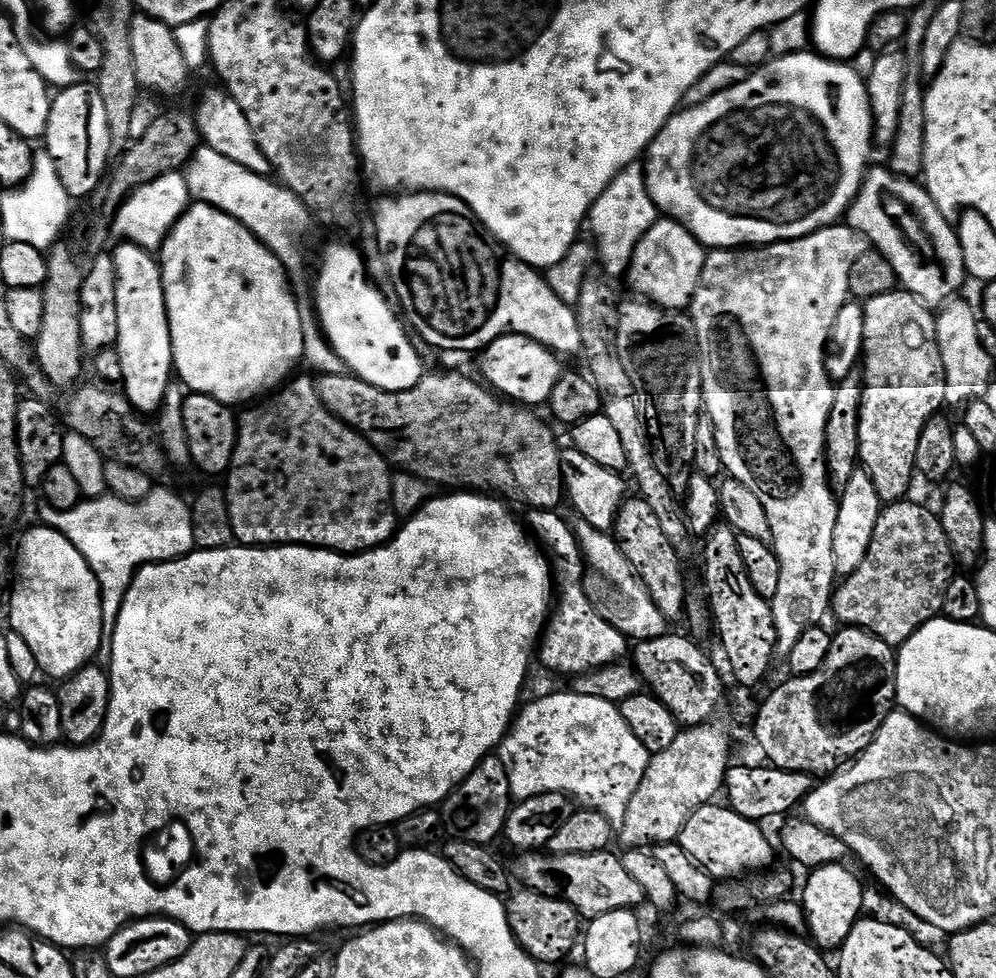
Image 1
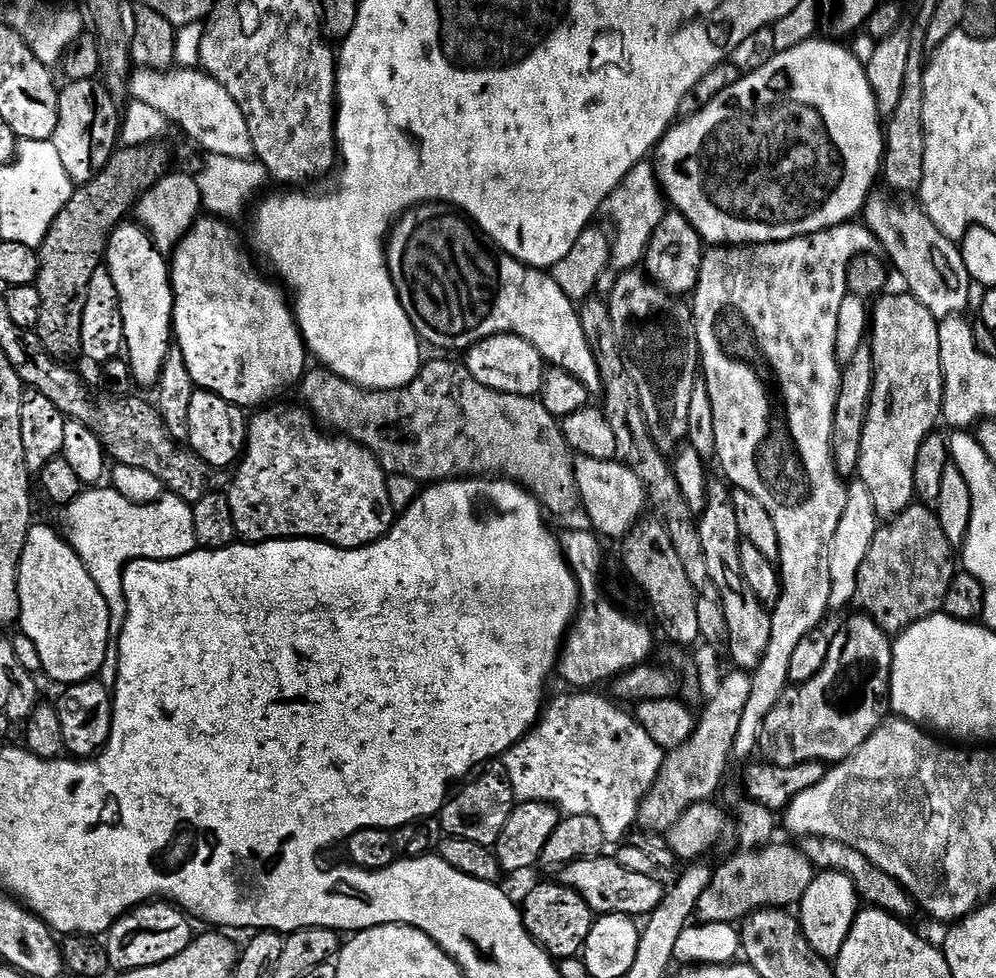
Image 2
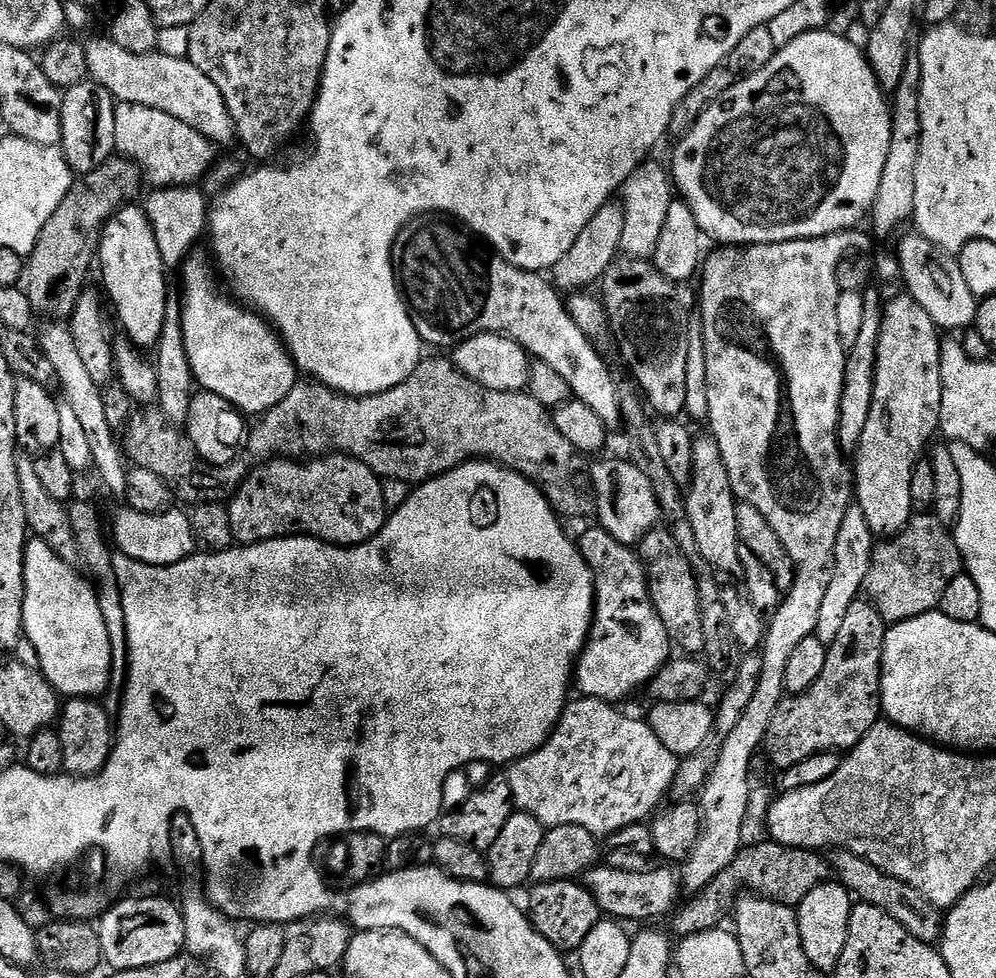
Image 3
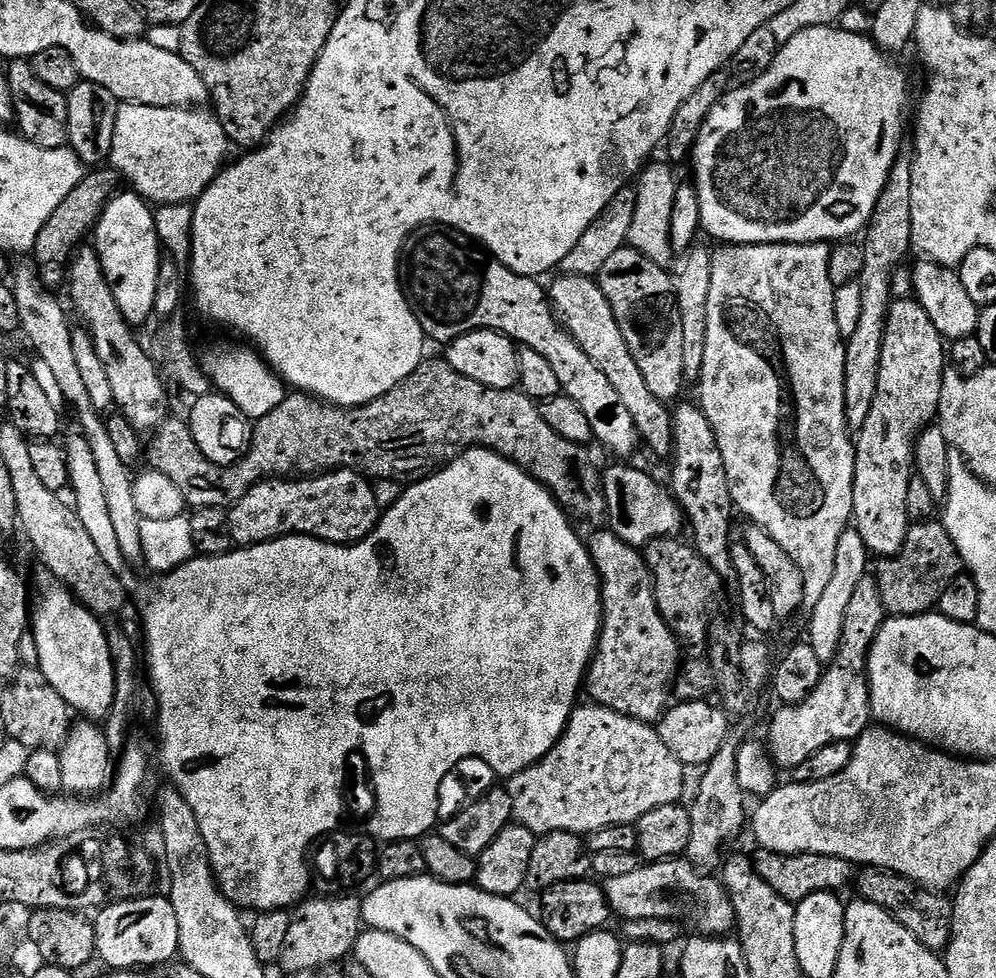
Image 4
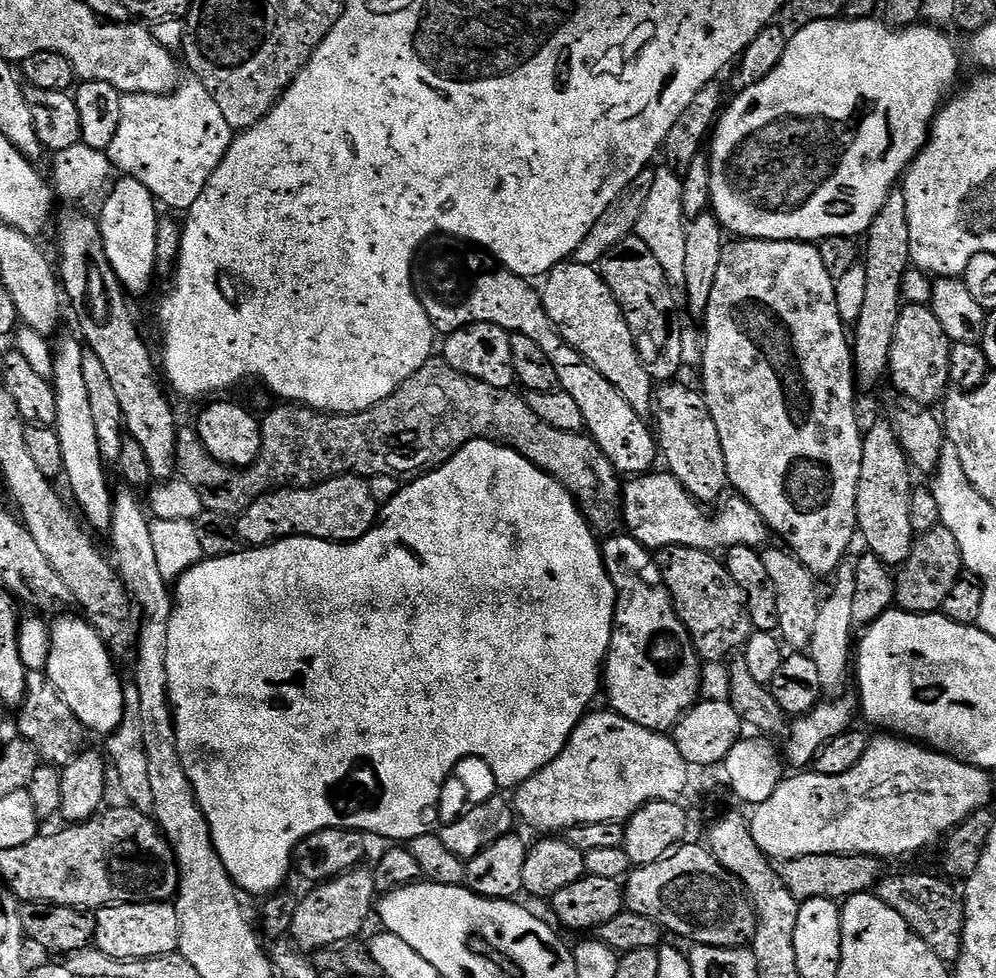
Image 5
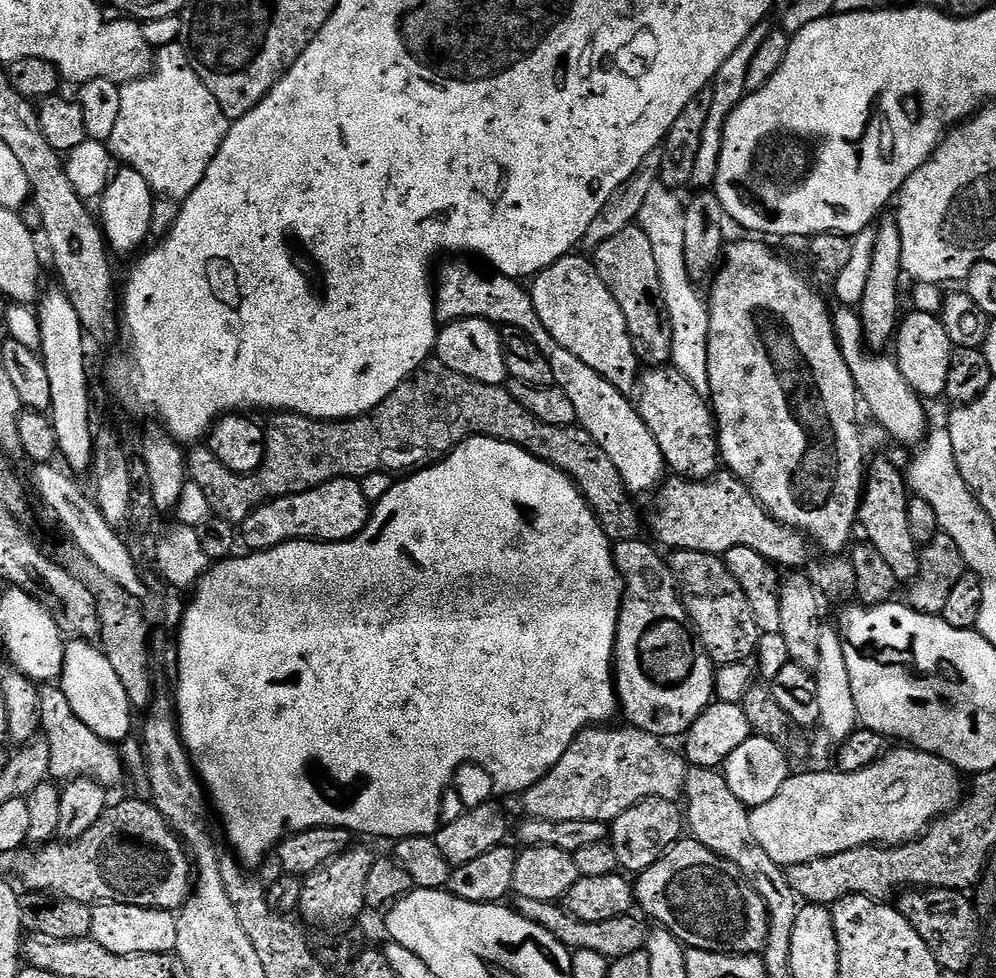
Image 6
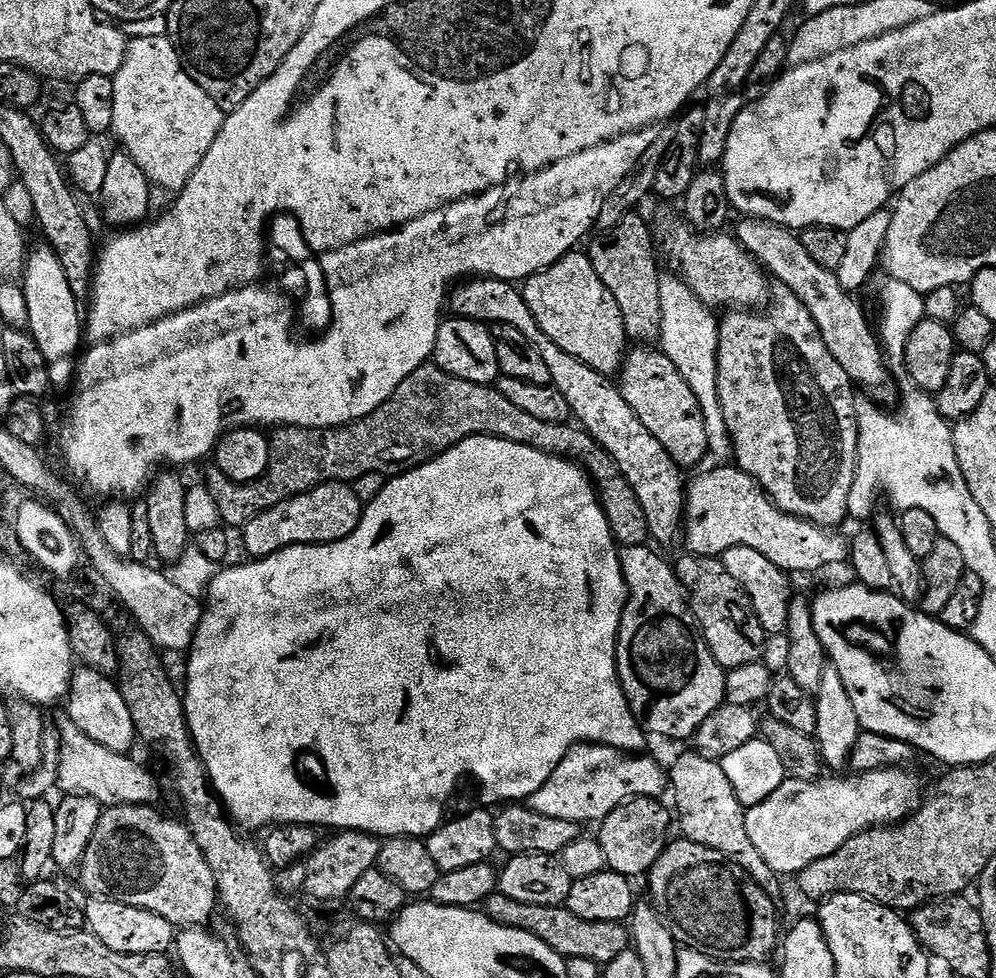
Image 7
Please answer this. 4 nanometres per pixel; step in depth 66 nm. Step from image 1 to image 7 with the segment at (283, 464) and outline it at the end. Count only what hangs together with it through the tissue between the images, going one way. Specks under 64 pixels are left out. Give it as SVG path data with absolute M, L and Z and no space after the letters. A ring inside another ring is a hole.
M351 483L323 484L258 514L245 524L242 529L244 548L249 552L249 557L259 558L299 544L338 542L354 534L363 512L364 505L358 494L354 494Z

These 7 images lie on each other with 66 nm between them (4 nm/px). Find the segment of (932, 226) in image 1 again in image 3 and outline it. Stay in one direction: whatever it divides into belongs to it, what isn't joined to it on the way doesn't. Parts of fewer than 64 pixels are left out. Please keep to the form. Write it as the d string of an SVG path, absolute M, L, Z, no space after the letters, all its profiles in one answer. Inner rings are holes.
M922 234L915 235L899 237L900 272L908 287L905 288L907 295L913 296L918 306L922 306L926 314L930 314L937 329L945 333L948 331L948 334L971 329L976 322L978 298L972 293L970 286L966 286L966 277L962 275L959 259L953 253L943 252L938 246L931 244Z

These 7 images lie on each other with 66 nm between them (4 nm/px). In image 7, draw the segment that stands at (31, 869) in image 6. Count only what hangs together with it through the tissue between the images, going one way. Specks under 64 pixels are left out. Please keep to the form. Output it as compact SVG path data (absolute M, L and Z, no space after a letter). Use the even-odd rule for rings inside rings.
M146 804L104 808L78 869L80 884L89 892L89 897L117 900L119 904L150 910L180 930L207 925L216 908L218 912L218 893L210 862L202 854L198 842L194 842L187 824L163 816L158 809Z

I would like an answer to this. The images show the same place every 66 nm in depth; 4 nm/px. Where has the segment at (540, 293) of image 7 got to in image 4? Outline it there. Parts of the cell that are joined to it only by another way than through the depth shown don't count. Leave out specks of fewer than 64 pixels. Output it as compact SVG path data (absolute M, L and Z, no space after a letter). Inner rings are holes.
M557 275L557 280L550 284L550 303L560 327L586 350L586 354L610 378L610 386L618 390L618 398L626 410L630 410L630 418L634 418L641 441L656 456L671 457L676 446L676 435L672 429L672 415L667 403L654 398L650 386L646 386L646 378L642 378L642 370L638 370L638 362L634 362L634 354L630 354L630 346L626 346L626 338L622 338L622 330L618 330L618 318L614 318L614 310L610 302L606 302L606 294L602 294L599 283L590 276Z

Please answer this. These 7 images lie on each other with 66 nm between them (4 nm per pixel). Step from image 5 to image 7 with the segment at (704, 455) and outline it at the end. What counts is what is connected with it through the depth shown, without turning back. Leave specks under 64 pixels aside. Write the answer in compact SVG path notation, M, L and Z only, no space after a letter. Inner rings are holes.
M652 346L633 347L625 355L624 366L618 373L618 387L622 398L626 398L634 414L638 414L642 426L646 426L646 430L658 438L666 454L674 458L681 470L689 470L688 468L703 462L710 447L710 426L704 420L698 398L694 398L694 390L690 390L686 378L678 374L678 366L666 358L663 350Z

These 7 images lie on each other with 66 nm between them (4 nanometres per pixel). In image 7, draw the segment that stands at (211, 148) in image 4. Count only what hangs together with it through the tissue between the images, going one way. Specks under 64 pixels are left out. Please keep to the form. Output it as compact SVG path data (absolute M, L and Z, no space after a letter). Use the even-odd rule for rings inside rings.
M168 36L162 38L138 38L128 41L128 50L124 54L122 66L112 77L114 82L114 122L112 132L120 139L119 147L142 166L146 178L152 183L170 190L173 194L190 182L194 170L202 166L202 158L206 158L206 150L214 146L214 138L224 125L225 112L190 78L184 68L184 61L175 43L171 44Z

